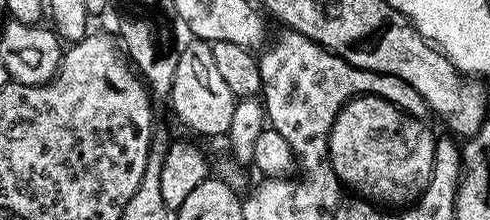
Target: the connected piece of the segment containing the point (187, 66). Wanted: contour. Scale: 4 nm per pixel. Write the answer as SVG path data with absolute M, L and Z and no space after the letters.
M193 38L178 51L178 69L174 72L174 85L170 96L172 111L192 131L200 135L227 136L230 129L230 117L234 117L236 95L230 93L226 81L214 61L212 45L202 39Z

